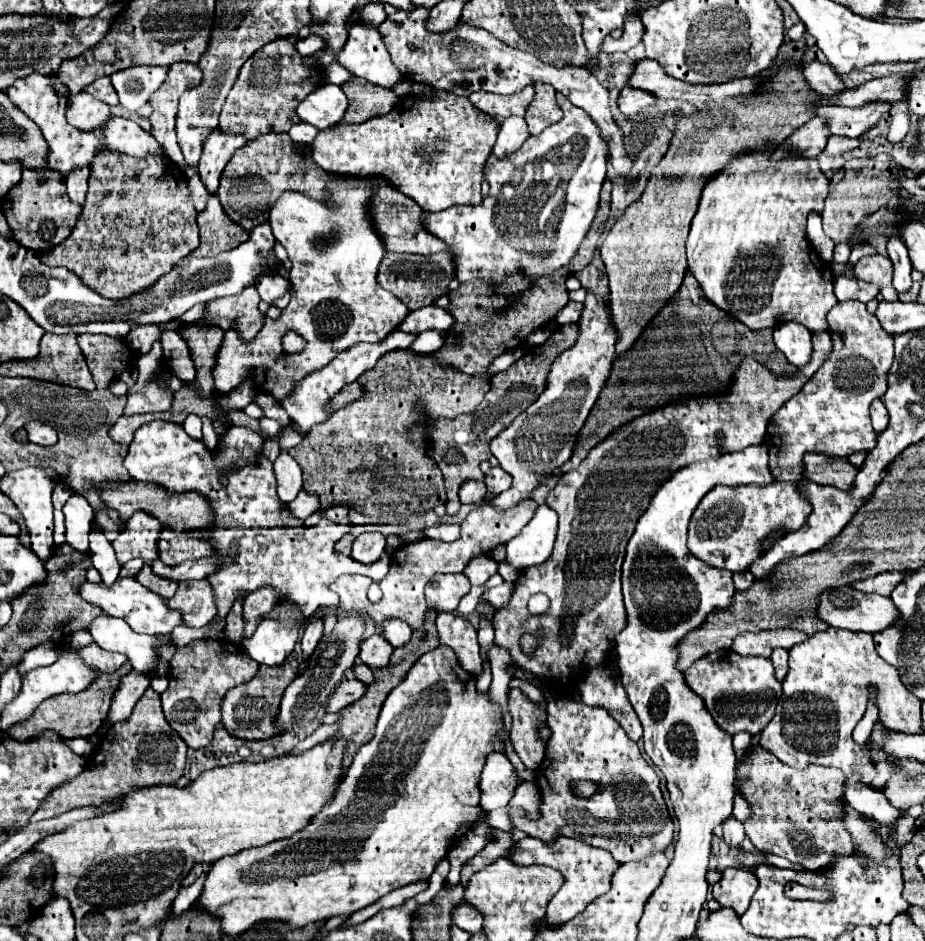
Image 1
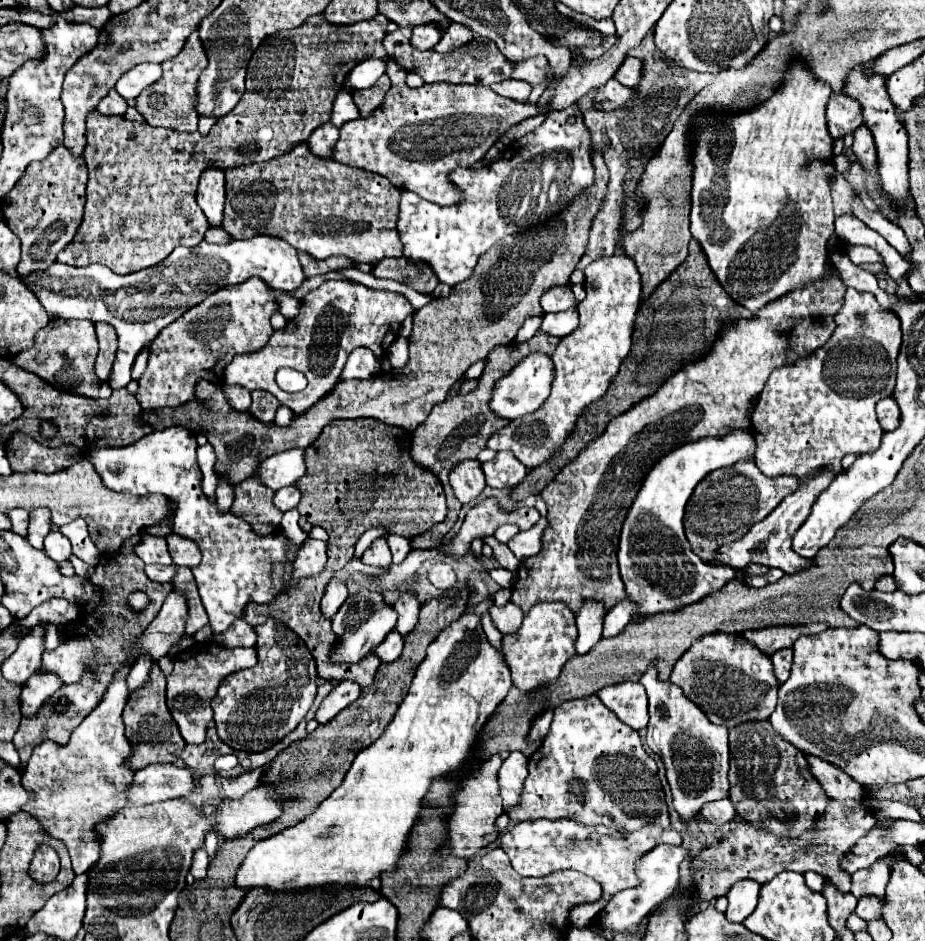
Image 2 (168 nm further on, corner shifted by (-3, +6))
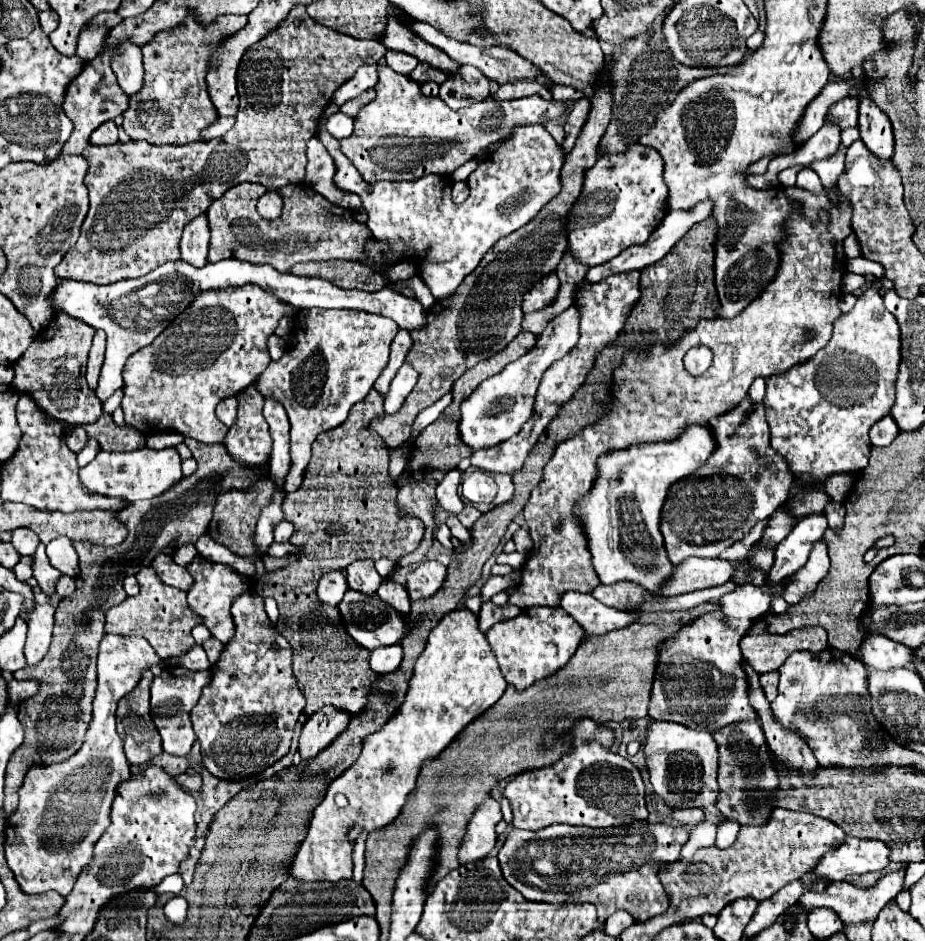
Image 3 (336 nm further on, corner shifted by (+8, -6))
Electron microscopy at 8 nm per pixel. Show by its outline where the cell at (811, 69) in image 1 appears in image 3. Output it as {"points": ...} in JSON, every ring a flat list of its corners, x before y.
{"points":[[860,98,858,128,866,148,880,160,890,160,894,154,894,136,888,116,872,102,872,98]]}

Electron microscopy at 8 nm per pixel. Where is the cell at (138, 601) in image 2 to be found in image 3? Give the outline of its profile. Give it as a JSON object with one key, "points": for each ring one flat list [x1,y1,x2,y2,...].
{"points":[[142,566,136,580,140,582,140,594,126,598,122,604,106,612,106,632,118,636,144,636,162,658,184,656,190,652,194,646,190,630,200,624,200,620,186,608,186,592,164,584,152,566]]}

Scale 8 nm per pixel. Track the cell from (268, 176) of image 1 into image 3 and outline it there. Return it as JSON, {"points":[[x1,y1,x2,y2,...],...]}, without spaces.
{"points":[[242,182,210,204,208,218,212,238,208,262,238,258,246,262,272,264,280,272,288,272,298,262,352,260,368,264,366,242,372,238,372,232,368,224,354,220,352,210,330,204,306,184,290,184,278,190,284,200,282,216,278,220,266,220,254,208,254,202,264,192,266,188,262,184]]}

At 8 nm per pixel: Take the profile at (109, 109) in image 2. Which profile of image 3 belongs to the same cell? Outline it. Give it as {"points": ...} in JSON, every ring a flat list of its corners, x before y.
{"points":[[108,120,102,126,98,126,92,132,90,142,92,144,114,144,114,142,118,142,118,128,116,128,116,124,112,120]]}

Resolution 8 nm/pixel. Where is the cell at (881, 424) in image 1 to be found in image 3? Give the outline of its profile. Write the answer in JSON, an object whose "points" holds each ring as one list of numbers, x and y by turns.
{"points":[[888,414,882,420,878,420,870,428,870,442,872,446,886,446,892,444,892,440,898,436,898,426,894,424,894,418]]}

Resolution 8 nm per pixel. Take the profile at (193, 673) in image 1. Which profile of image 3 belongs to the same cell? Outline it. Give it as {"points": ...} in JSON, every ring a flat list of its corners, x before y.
{"points":[[170,666,164,668,160,676,154,678,154,684,150,688,152,692,152,720,162,736,162,748,168,754,174,756,188,756,190,748,196,740,196,734,192,730,192,722,190,722,190,710,196,706,202,688,206,684,210,684,212,680,212,672,210,670,200,670,200,672,192,672,186,670,182,666]]}

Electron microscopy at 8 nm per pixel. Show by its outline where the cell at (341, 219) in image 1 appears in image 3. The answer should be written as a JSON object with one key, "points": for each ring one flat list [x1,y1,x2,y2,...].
{"points":[[310,308,294,320,296,330,290,332,296,344,288,344,280,360,272,360,262,376,256,378,256,390,264,398,280,402,290,420,290,472,284,482,286,492,294,492,306,472,310,460,310,446,320,432,340,426,352,404,360,402,374,386,388,362,390,342,398,332,394,320,358,310,324,310]]}

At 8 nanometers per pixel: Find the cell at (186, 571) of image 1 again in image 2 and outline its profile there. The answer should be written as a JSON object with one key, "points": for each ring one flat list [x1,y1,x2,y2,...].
{"points":[[145,566,145,574,155,582,169,582,175,576,175,566]]}

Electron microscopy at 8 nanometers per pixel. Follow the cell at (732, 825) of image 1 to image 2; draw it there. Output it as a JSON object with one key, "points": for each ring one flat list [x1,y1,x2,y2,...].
{"points":[[725,798,725,800,717,800,717,802,709,802,709,804,705,804,705,808,701,808,701,812,699,812,705,820,709,820,709,822,713,822,713,824,731,824,733,820,735,820,735,808,733,808,733,804,731,804,731,800,729,798]]}

